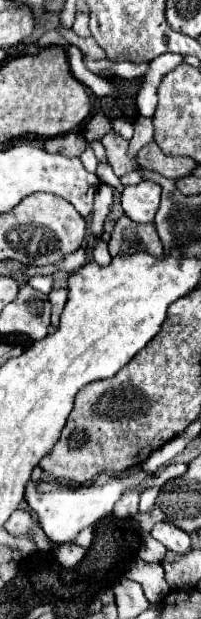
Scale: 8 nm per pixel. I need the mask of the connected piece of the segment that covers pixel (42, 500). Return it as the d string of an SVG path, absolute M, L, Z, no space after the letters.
M139 471L135 475L119 477L119 479L103 473L91 487L69 487L69 485L61 485L61 483L43 483L43 481L39 485L33 485L29 481L27 491L25 491L25 501L29 503L31 511L39 517L39 523L47 531L47 537L55 545L61 545L65 541L75 541L79 531L83 531L85 527L103 519L105 515L109 515L113 511L115 503L129 489L135 489L137 485L145 483L151 477L153 477L153 473L147 473L147 471Z

